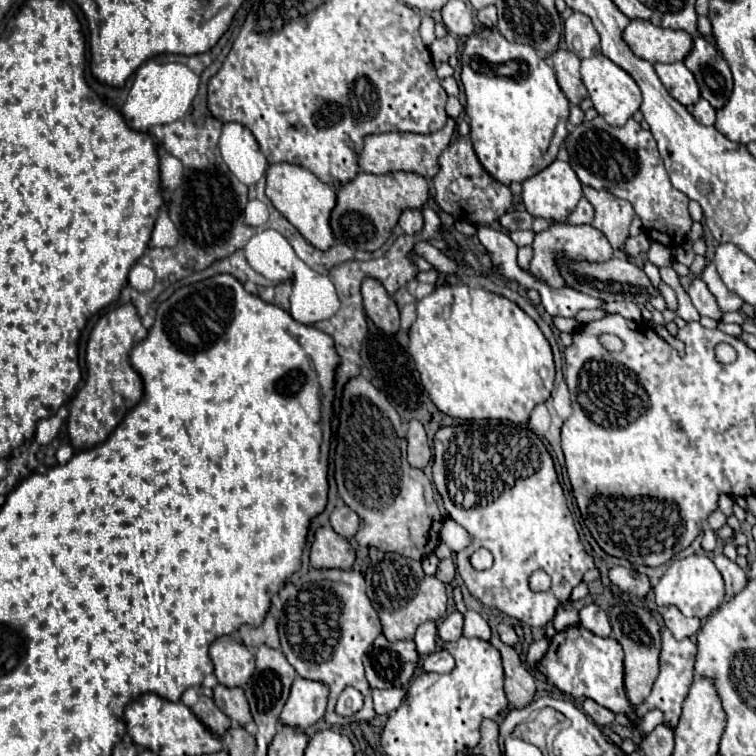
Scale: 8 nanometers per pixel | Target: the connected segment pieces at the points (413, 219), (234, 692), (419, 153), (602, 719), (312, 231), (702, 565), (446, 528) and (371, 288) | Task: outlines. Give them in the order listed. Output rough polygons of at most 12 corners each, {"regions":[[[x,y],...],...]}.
{"regions":[[[404,210],[398,224],[406,234],[424,228],[420,210]],[[214,688],[214,702],[232,722],[252,722],[242,688]],[[456,122],[432,134],[366,138],[360,170],[412,172],[430,180]],[[584,700],[584,712],[598,726],[610,726],[614,712],[590,700]],[[272,164],[266,196],[318,250],[336,240],[336,192],[310,170]],[[708,556],[674,560],[654,586],[660,608],[706,618],[724,602]],[[450,518],[444,520],[440,538],[452,552],[464,550],[472,536]],[[362,282],[364,310],[386,334],[396,334],[400,314],[384,286]]]}

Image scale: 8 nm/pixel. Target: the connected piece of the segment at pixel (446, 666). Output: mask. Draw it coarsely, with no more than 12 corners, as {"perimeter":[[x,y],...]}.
{"perimeter":[[444,648],[428,654],[424,672],[450,672],[452,654]]}

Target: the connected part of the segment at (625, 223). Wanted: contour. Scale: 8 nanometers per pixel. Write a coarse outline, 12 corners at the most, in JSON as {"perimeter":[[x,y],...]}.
{"perimeter":[[584,186],[596,210],[592,226],[614,250],[624,250],[632,204]]}

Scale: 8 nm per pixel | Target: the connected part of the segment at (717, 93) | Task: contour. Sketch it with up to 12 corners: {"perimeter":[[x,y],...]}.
{"perimeter":[[696,36],[684,64],[716,110],[734,80],[716,46]]}

